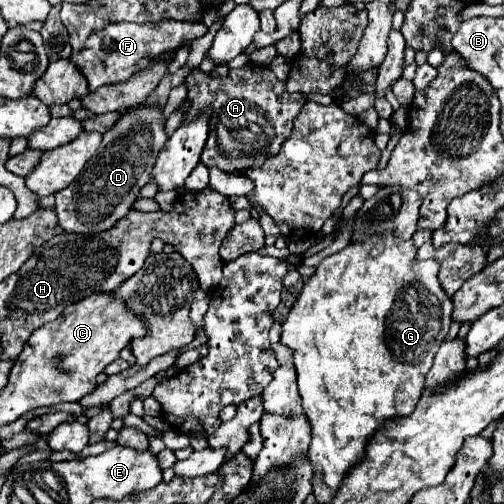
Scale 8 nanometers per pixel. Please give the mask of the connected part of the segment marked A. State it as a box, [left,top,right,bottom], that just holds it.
[185,64,305,170]

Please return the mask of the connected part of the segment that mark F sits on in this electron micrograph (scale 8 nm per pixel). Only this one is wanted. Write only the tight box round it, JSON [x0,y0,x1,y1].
[69,20,207,90]

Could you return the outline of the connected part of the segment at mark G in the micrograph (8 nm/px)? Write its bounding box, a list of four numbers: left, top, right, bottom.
[281,232,453,502]

